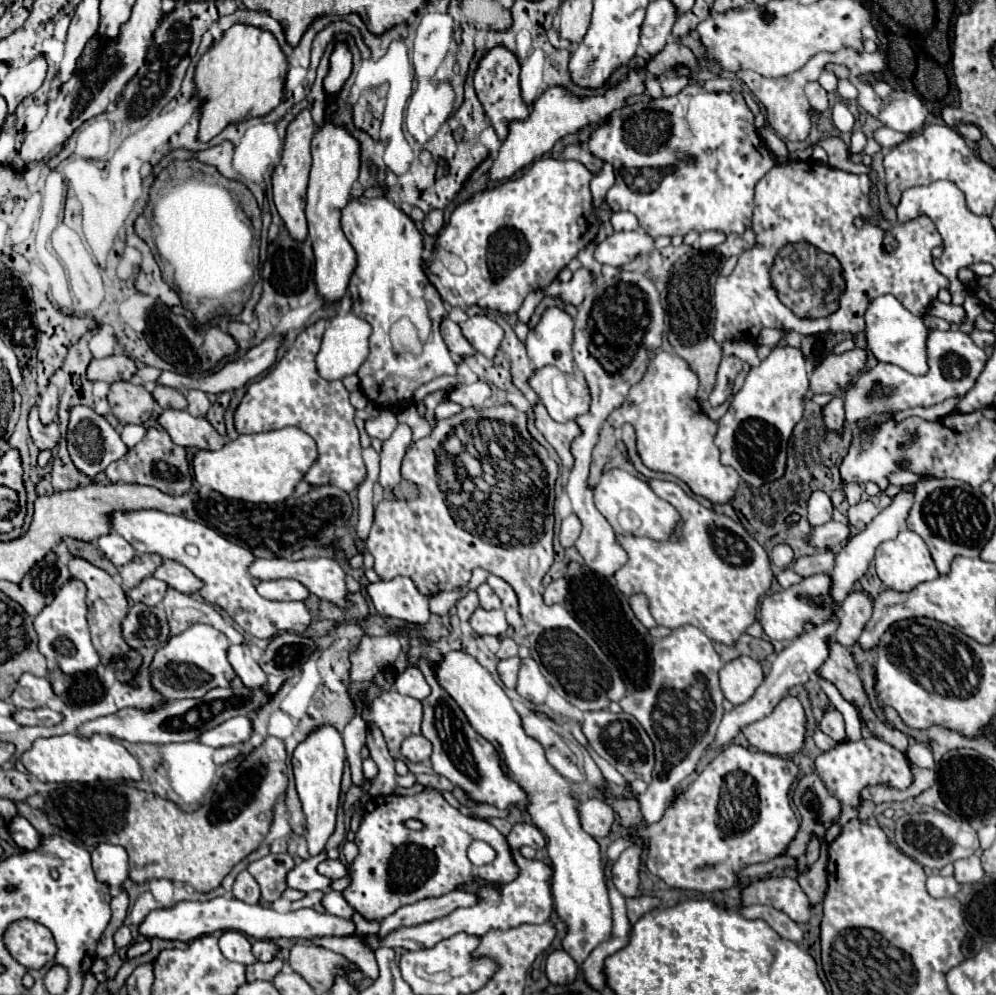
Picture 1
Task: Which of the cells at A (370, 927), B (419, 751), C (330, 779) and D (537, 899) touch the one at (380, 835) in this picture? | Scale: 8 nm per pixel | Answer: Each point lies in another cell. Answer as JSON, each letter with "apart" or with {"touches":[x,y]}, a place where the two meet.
{"A":{"touches":[365,916]},"B":"apart","C":"apart","D":{"touches":[517,867]}}

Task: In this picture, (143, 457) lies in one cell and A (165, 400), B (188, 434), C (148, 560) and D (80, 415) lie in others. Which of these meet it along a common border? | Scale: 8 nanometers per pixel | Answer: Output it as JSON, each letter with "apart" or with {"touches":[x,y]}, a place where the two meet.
{"A":"apart","B":{"touches":[171,438]},"C":"apart","D":{"touches":[117,459]}}

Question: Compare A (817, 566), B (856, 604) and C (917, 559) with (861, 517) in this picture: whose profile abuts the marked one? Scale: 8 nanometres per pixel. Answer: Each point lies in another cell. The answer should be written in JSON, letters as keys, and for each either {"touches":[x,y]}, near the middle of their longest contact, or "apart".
{"A":"apart","B":"apart","C":"apart"}

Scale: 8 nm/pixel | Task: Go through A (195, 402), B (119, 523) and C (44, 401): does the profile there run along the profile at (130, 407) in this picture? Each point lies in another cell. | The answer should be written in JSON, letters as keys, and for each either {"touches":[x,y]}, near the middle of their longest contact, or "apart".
{"A":"apart","B":"apart","C":"apart"}

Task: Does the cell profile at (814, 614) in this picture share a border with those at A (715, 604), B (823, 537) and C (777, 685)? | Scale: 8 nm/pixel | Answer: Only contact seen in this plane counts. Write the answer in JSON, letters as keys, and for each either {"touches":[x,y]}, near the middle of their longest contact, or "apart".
{"A":{"touches":[759,602]},"B":"apart","C":{"touches":[806,625]}}

